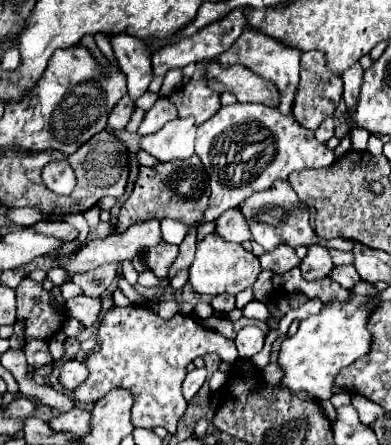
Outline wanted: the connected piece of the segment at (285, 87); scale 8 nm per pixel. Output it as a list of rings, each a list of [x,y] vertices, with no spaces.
[[[245,28],[245,32],[237,38],[237,42],[227,52],[223,52],[219,58],[213,58],[213,60],[219,62],[221,66],[241,64],[249,68],[251,72],[275,82],[283,94],[295,94],[297,82],[299,82],[299,56],[301,54],[303,54],[301,50],[295,50],[291,46],[281,44],[279,40],[273,40],[271,36],[255,32],[255,28]]]

